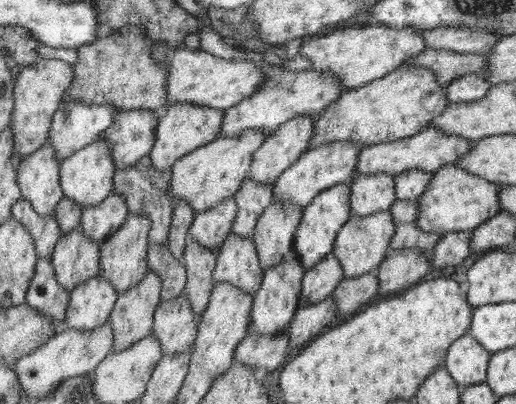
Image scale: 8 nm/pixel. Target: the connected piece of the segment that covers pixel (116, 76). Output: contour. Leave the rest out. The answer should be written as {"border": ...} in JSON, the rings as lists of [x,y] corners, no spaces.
{"border":[[[126,26],[107,37],[93,41],[91,44],[77,48],[78,61],[74,67],[73,84],[65,93],[63,101],[68,103],[79,101],[84,103],[108,104],[116,106],[117,111],[147,109],[150,111],[170,104],[167,94],[169,66],[162,65],[152,57],[153,40],[147,36],[144,26]]]}

